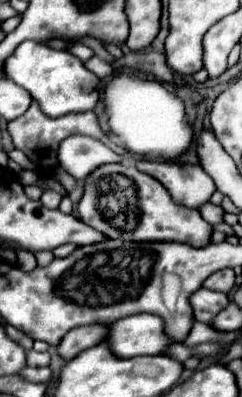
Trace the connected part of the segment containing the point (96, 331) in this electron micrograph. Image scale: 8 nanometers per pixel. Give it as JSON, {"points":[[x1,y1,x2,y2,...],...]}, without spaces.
{"points":[[95,323,95,325,87,325,87,327,75,327,59,343,59,347,57,347,59,355,65,357,65,359,73,359,81,351,85,351,89,347,95,347,101,341,105,341,107,335,109,335,107,325,97,325]]}

